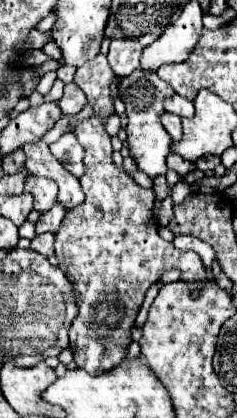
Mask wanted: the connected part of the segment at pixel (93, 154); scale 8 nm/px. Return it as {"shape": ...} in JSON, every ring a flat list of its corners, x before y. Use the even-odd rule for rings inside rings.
{"shape":[[103,53,81,65,75,73,75,83,97,113,73,129,85,149,85,175,79,179,85,203,67,211,61,229,55,233,59,269,77,285,79,313,69,331,69,349,73,351,77,367,91,375,109,371,121,363,131,343,131,329,145,293,167,269,177,267,183,275,181,279,197,287,197,291,207,277,199,255,193,251,179,251,173,243,159,237,157,221,153,217,153,191,139,187,129,175,119,171,111,159,111,137,103,129,103,121,115,111,109,89,113,77,115,73]]}

